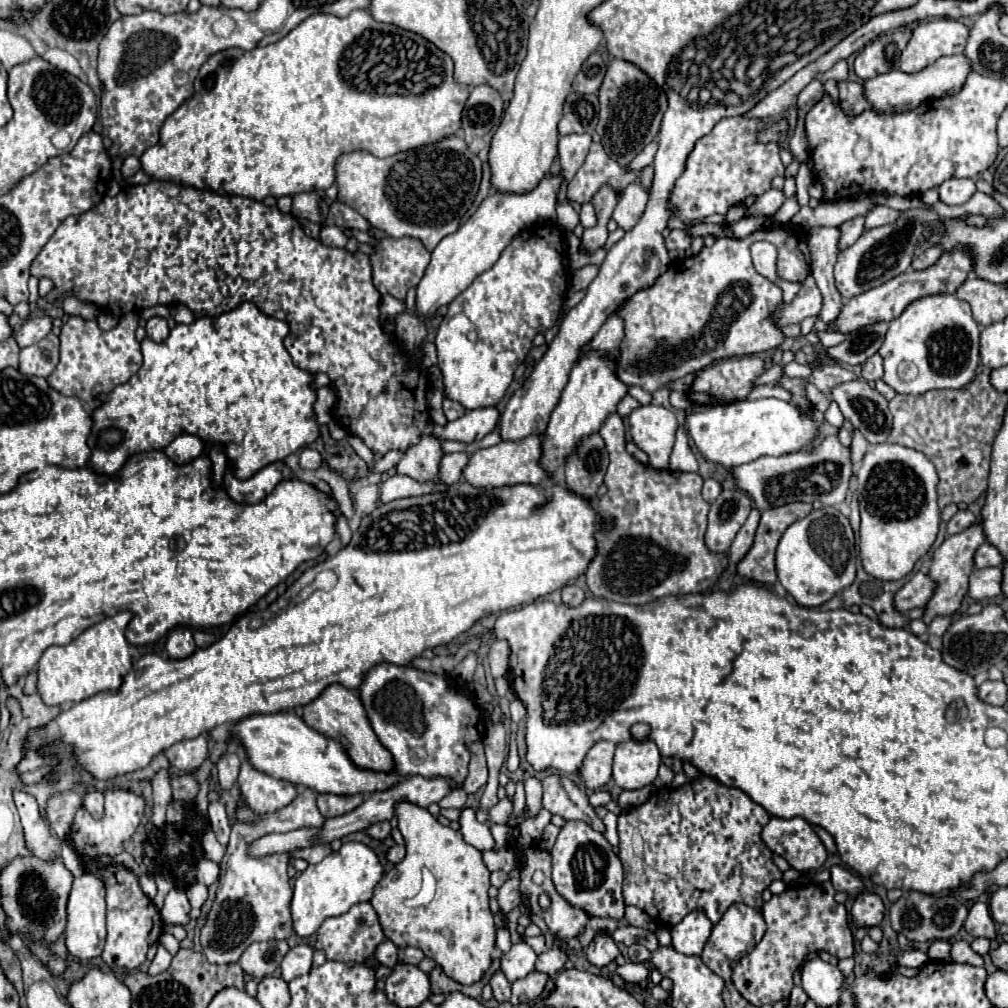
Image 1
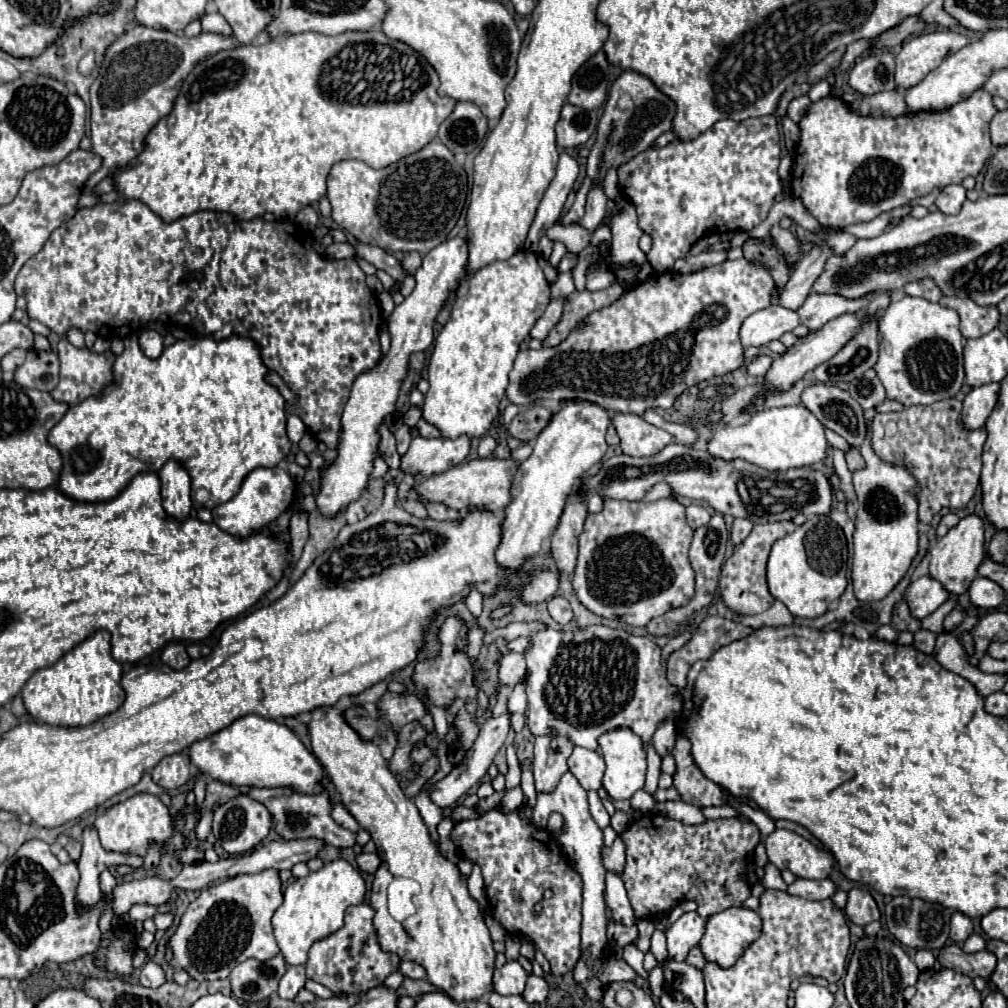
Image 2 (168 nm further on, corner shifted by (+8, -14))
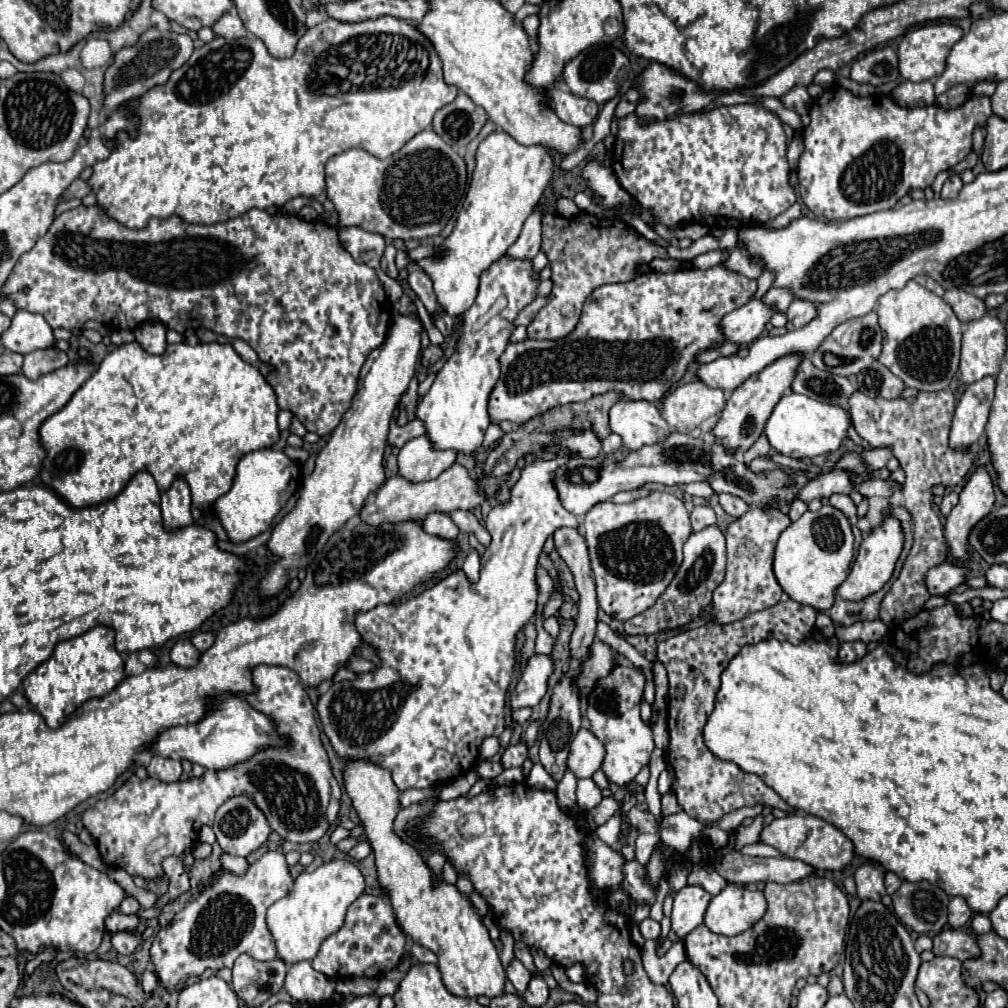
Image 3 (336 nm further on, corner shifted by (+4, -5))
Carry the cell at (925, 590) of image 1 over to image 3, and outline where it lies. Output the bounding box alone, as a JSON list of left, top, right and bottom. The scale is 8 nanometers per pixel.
[926,564,968,596]

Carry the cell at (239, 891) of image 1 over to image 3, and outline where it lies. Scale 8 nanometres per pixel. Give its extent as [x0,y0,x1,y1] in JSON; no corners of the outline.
[150,852,292,990]

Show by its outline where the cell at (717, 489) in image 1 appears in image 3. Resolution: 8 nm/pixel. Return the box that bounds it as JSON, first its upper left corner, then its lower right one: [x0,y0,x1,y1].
[690,504,716,532]

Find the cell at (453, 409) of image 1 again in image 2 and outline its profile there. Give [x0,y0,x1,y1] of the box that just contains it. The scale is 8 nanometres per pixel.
[410,419,440,437]

